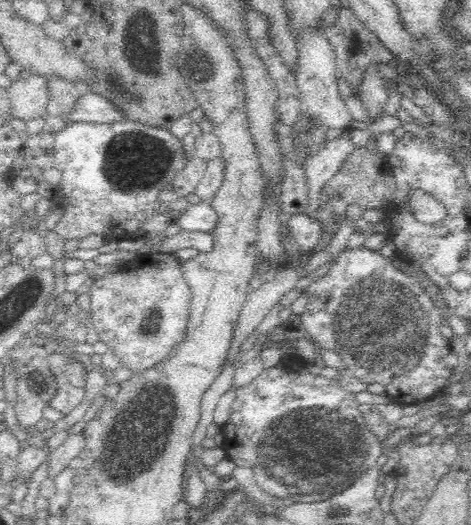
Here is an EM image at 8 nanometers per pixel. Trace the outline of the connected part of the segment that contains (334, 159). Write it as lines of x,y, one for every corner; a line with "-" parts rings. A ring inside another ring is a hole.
349,129
333,140
326,140
312,155
303,168
307,178
309,205
308,215
313,216
322,203
326,183
338,172
348,155
354,150

